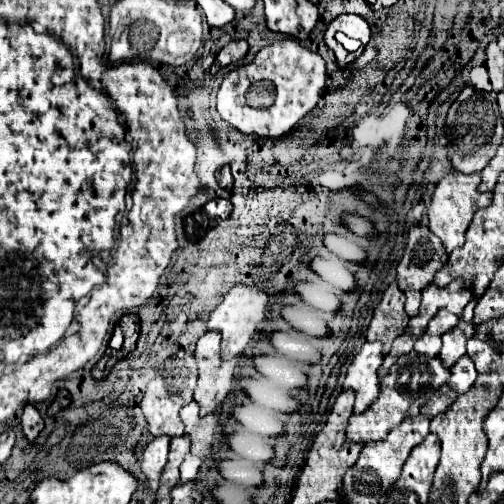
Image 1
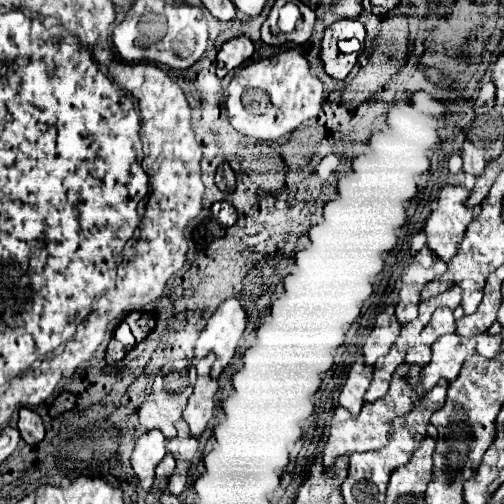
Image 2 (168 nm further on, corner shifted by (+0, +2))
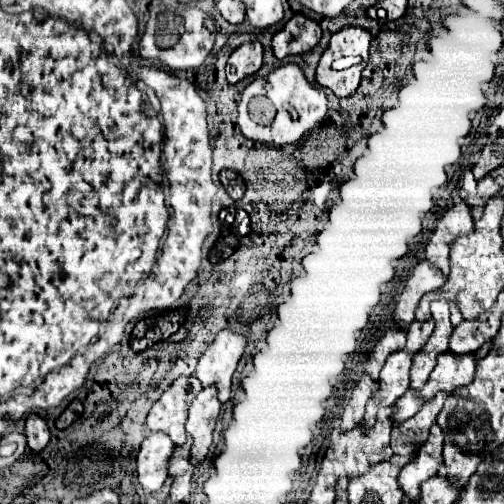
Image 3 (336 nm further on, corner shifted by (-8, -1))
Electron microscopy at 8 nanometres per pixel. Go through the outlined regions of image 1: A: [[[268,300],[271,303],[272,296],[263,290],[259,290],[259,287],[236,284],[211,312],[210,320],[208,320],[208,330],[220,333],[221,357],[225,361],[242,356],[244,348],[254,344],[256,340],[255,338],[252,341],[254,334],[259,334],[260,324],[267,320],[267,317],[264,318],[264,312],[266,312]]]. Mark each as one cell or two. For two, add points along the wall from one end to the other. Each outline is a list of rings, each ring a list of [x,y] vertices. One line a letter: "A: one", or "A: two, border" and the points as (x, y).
A: one

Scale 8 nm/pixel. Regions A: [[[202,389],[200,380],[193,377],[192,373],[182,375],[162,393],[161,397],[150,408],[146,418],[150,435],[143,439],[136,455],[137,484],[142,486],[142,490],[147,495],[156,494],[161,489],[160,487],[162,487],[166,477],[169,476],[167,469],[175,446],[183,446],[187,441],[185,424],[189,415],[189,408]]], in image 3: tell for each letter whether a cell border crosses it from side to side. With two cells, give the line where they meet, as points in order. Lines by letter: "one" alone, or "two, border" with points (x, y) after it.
A: two, border (150, 432), (160, 431), (164, 433), (175, 445)

